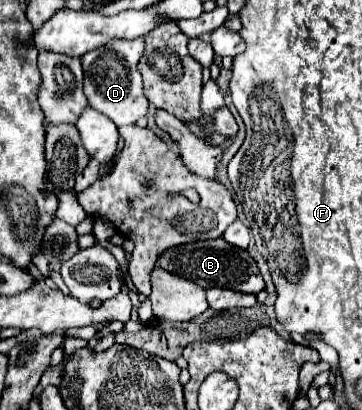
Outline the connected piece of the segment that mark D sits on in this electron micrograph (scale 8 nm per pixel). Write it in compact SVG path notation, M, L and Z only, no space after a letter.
M146 35L138 39L112 39L104 47L84 53L82 69L84 69L84 95L92 109L110 117L118 127L132 125L140 117L148 113L148 99L142 87L142 75L138 71L138 61L146 49Z

